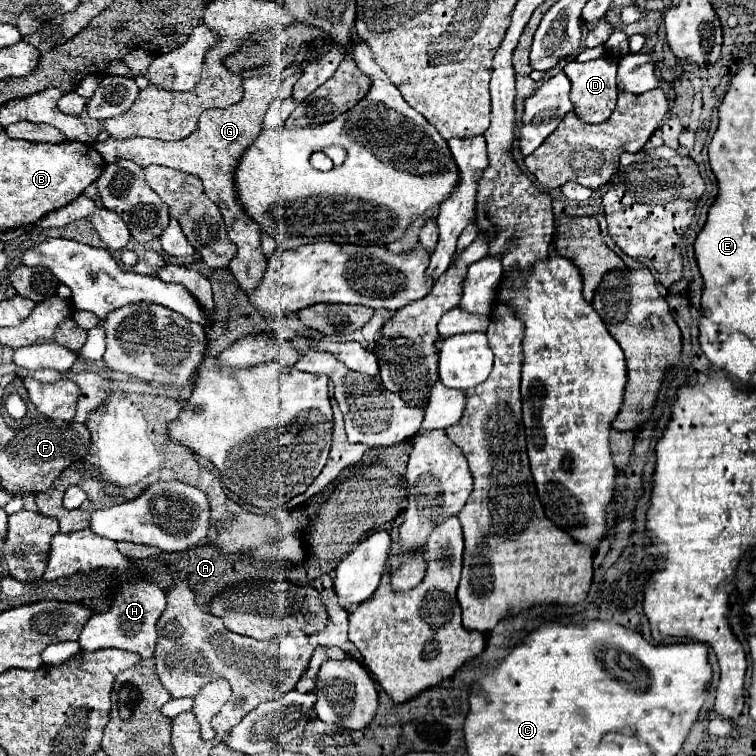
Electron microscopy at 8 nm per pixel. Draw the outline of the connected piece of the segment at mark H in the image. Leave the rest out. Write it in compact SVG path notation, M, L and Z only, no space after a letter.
M127 579L115 593L111 601L111 611L93 615L79 637L79 645L83 651L99 651L99 649L125 649L141 655L141 659L153 657L153 649L157 643L157 619L165 609L165 593L147 579Z

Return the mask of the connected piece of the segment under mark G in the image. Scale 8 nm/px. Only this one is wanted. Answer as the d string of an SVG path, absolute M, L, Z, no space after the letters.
M295 73L287 79L269 79L269 77L253 77L243 81L243 99L227 109L209 109L203 111L199 117L197 129L185 137L183 141L159 141L159 139L145 139L145 137L129 137L129 139L107 139L93 143L93 149L99 151L99 155L105 159L105 163L115 163L119 159L131 159L139 167L147 167L151 163L173 167L185 173L191 173L201 179L207 197L219 207L229 239L237 245L237 253L233 255L229 263L229 271L233 273L237 285L243 293L255 291L255 287L261 283L261 277L267 267L267 259L261 253L261 231L259 225L251 221L251 217L241 209L235 183L233 183L233 171L243 155L243 151L251 145L255 135L263 129L263 115L273 99L279 97L291 97L295 81L301 77L301 73Z

